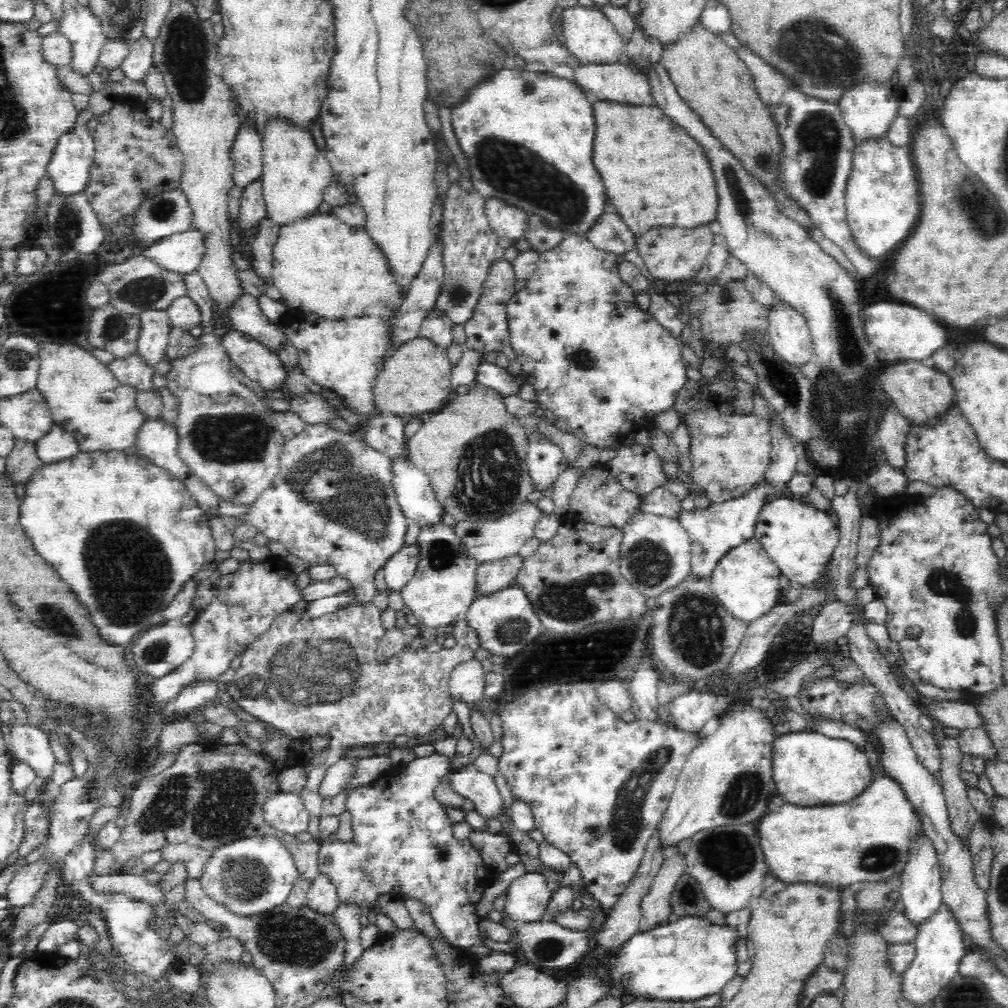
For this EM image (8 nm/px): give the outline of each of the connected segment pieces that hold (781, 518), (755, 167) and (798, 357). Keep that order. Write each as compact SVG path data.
M788 496L766 502L759 516L755 538L792 584L799 588L810 586L829 573L826 570L839 542L839 531L826 511Z
M698 23L690 36L678 46L665 48L661 64L678 95L690 105L710 134L740 161L750 176L762 184L770 199L778 206L778 213L797 222L810 236L810 232L816 230L816 223L805 206L787 192L781 178L780 166L785 150L778 123L761 101L750 69L736 54L730 46Z
M782 302L770 311L769 344L784 362L800 369L815 354L806 319Z

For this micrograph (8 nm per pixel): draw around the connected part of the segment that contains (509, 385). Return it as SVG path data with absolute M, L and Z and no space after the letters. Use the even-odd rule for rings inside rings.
M486 360L482 361L476 379L480 384L497 390L504 397L516 396L524 383L520 374L512 376L506 367Z

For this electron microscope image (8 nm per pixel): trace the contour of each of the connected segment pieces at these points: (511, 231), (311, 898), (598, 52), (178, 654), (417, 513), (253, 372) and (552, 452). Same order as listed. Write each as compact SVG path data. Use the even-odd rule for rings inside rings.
M488 199L485 213L489 225L500 238L510 238L514 241L525 238L531 216L523 210L508 206L507 203L501 200Z
M318 871L316 876L310 880L307 892L307 905L312 910L322 914L328 914L338 906L339 896L336 885L332 879L323 872Z
M577 5L566 8L561 18L565 46L569 55L578 58L580 65L588 64L588 62L610 64L620 61L620 54L624 50L624 45L613 24L602 12Z
M178 619L164 622L160 626L145 631L138 641L131 644L129 648L130 658L134 660L135 667L139 670L144 670L156 679L162 678L180 668L183 662L192 656L195 640L191 632L191 623L183 625Z
M394 462L394 489L398 503L408 522L418 525L420 531L442 524L444 507L438 501L426 474L409 462Z
M238 331L226 333L221 344L231 364L238 366L250 380L258 382L265 391L285 391L284 386L289 374L278 352Z
M542 433L529 435L528 469L536 488L546 490L571 466L562 449Z

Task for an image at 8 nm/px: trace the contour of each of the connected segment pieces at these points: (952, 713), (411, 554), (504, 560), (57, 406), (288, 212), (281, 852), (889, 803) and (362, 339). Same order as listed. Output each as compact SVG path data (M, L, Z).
M930 701L927 704L932 718L939 720L943 727L966 729L985 728L985 720L977 705L956 701Z
M420 542L402 547L383 566L388 590L401 590L414 576L419 566Z
M518 554L481 562L477 568L480 595L493 594L510 586L522 570L524 557Z
M41 344L41 367L37 378L37 389L43 394L49 406L55 425L72 433L78 441L82 452L90 453L96 450L124 451L134 447L138 431L147 416L138 408L138 390L133 386L122 384L113 370L103 364L92 354L92 350L74 344Z
M272 121L261 135L263 199L268 225L282 228L296 219L315 215L324 200L326 187L335 179L324 153L317 149L310 132L284 121Z
M276 837L243 838L215 849L199 881L210 898L236 914L264 914L268 908L287 900L296 872L290 853Z
M877 775L848 802L812 808L784 802L782 806L778 806L778 810L762 814L754 825L767 874L771 879L787 883L822 882L848 886L854 882L876 882L892 876L894 872L901 872L908 858L910 838L914 830L921 826L918 820L896 780L888 775Z
M300 314L298 320L283 318L280 321L289 342L298 351L303 374L323 388L342 395L351 410L360 413L374 410L372 384L378 358L384 350L384 334L389 318L366 316L350 320L334 320L316 315Z

